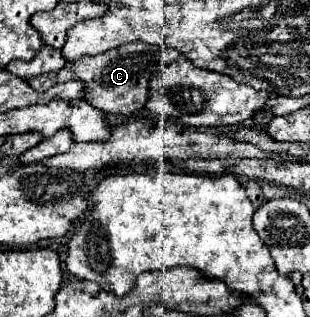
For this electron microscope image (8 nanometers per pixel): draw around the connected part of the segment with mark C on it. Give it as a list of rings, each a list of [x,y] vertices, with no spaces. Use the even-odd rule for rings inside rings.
[[[132,42],[124,44],[120,48],[96,54],[96,56],[84,56],[78,62],[68,62],[62,70],[52,74],[42,74],[38,78],[30,78],[28,84],[36,92],[46,92],[54,84],[62,84],[68,80],[80,80],[84,86],[84,100],[92,104],[94,108],[108,112],[108,114],[132,114],[140,110],[148,100],[148,80],[166,66],[166,62],[174,62],[180,56],[174,48],[162,48],[162,46],[150,46],[144,42]]]

